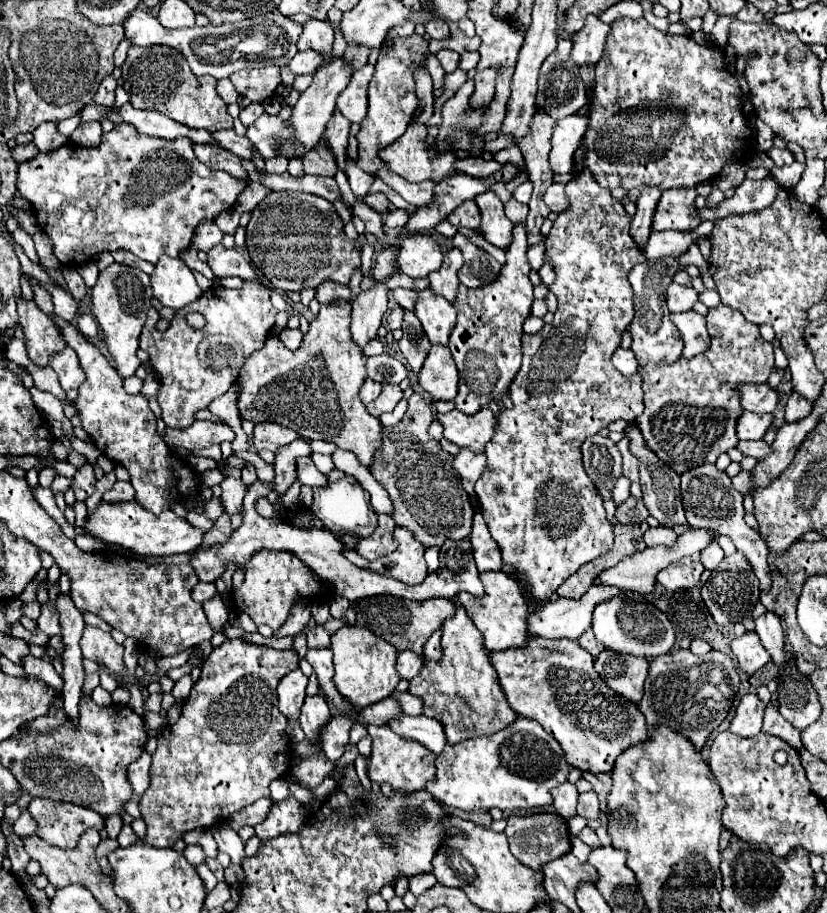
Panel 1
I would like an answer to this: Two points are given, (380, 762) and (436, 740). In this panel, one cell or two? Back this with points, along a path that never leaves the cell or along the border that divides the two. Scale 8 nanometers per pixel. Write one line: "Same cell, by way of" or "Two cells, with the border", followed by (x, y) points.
Two cells, with the border (388, 725), (397, 736), (420, 742), (425, 748), (428, 748), (437, 755)

